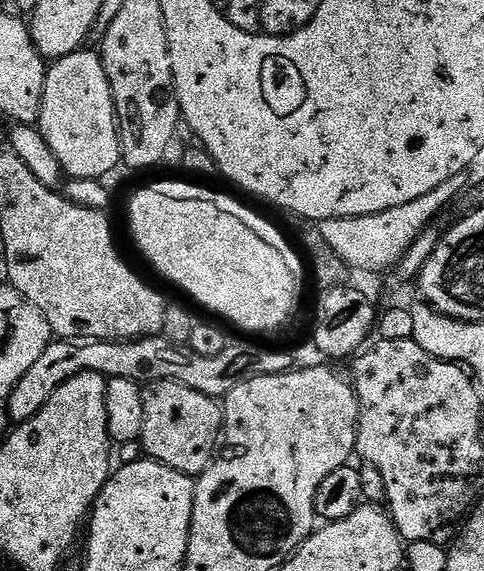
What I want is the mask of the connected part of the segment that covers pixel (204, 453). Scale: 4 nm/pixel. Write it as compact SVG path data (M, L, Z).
M153 380L145 383L143 390L146 406L143 451L159 464L199 477L217 455L224 427L223 407L213 397L173 380Z

